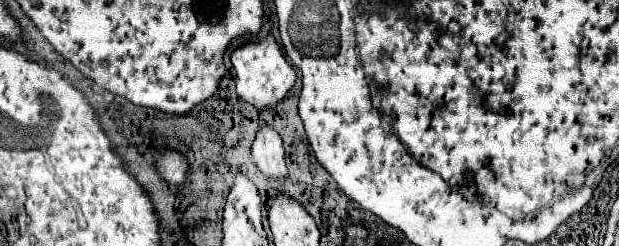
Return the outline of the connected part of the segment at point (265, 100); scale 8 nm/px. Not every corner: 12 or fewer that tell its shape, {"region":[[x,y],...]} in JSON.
{"region":[[272,36],[232,52],[238,96],[276,108],[296,82]]}

